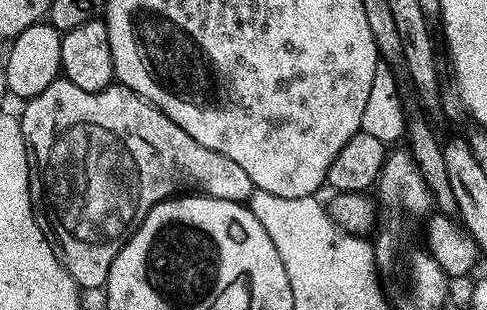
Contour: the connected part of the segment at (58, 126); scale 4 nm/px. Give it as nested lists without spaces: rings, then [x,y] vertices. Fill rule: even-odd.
[[[61,76],[50,84],[50,88],[46,88],[46,92],[27,99],[23,106],[24,111],[19,111],[18,117],[22,128],[22,140],[28,149],[28,183],[32,194],[32,208],[37,215],[49,214],[52,217],[49,222],[43,223],[44,232],[48,235],[52,243],[52,251],[58,256],[62,268],[66,268],[66,272],[70,272],[70,276],[76,281],[76,285],[81,291],[103,291],[107,287],[112,261],[118,256],[120,249],[126,245],[129,236],[140,227],[144,217],[159,202],[165,202],[177,191],[187,192],[192,196],[243,203],[247,203],[254,193],[250,176],[246,176],[246,171],[239,164],[234,164],[234,160],[230,160],[230,156],[222,156],[222,152],[214,152],[210,148],[198,144],[198,140],[194,140],[194,136],[190,136],[190,132],[182,132],[182,128],[178,128],[178,124],[174,124],[174,120],[170,120],[170,116],[166,116],[153,102],[138,96],[138,92],[125,86],[109,84],[105,90],[86,92],[86,88],[78,88],[78,84],[69,82],[67,78]],[[59,214],[76,214],[76,218],[56,218]]]

